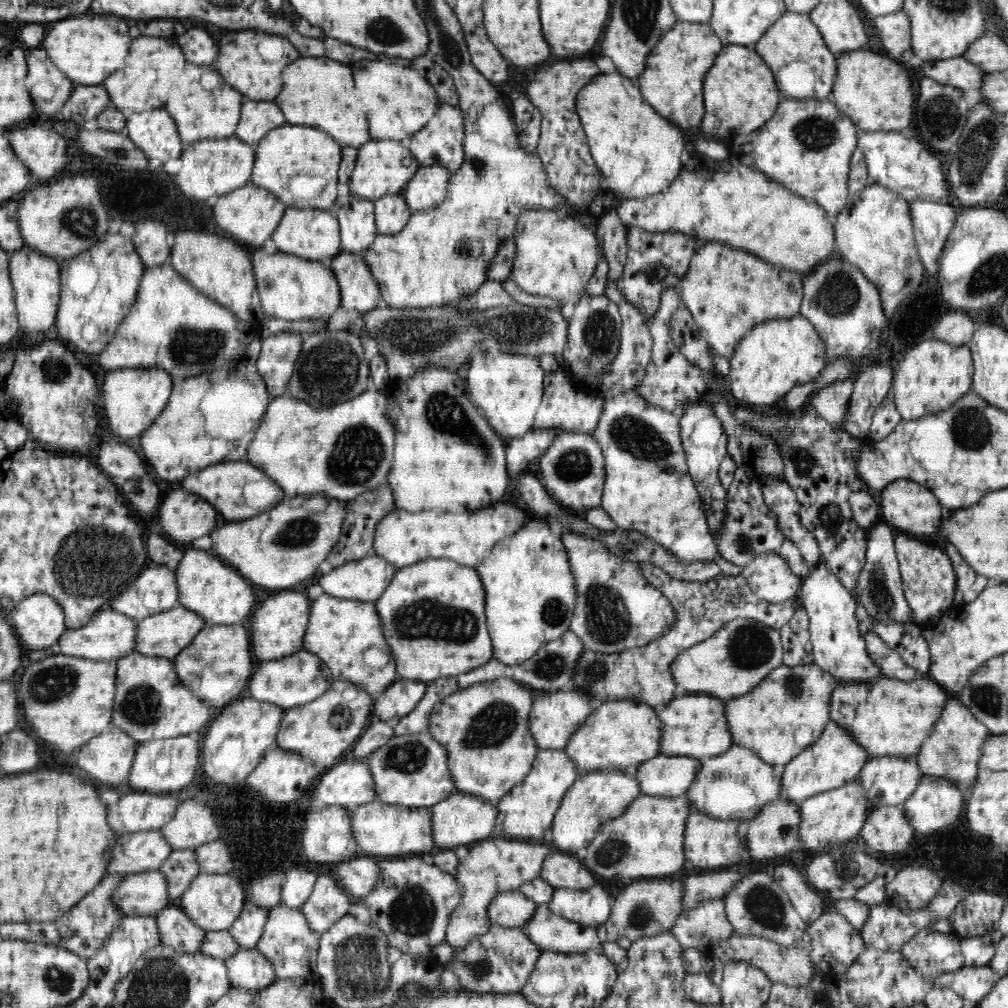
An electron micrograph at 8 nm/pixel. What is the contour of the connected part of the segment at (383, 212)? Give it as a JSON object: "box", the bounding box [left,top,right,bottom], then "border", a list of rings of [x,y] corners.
{"box":[373,193,412,235],"border":[[[402,193],[381,196],[373,203],[375,225],[379,235],[393,235],[400,232],[411,217],[412,210]]]}

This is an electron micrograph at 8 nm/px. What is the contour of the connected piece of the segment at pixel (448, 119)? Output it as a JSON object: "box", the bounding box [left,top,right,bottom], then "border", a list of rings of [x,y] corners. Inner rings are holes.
{"box":[406,102,464,175],"border":[[[440,102],[436,114],[406,141],[420,167],[440,165],[452,175],[464,162],[464,121],[459,107]]]}

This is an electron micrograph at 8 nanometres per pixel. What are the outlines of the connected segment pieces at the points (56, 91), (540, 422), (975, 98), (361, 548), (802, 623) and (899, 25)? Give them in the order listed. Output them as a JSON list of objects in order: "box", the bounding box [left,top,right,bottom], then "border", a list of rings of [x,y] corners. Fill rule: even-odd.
[{"box":[25,48,74,115],"border":[[[42,48],[29,49],[29,54],[26,56],[28,60],[27,75],[25,78],[26,87],[28,87],[31,102],[34,108],[48,112],[48,114],[59,115],[64,103],[68,100],[70,93],[74,88],[72,81],[62,74],[52,61],[49,59],[48,53]]]},{"box":[532,371,604,435],"border":[[[567,371],[545,374],[543,378],[544,394],[542,402],[535,414],[536,420],[534,420],[534,424],[532,424],[532,431],[536,431],[537,429],[544,431],[548,431],[549,429],[560,429],[560,431],[564,431],[564,433],[574,432],[593,435],[600,420],[600,414],[602,414],[602,410],[604,410],[604,399],[600,399],[600,397],[596,397],[594,394],[591,395],[579,389],[574,382],[570,382],[571,378],[572,376],[567,373]]]},{"box":[920,56,985,109],"border":[[[963,56],[922,63],[920,67],[925,77],[944,86],[959,88],[969,109],[974,108],[982,99],[981,80],[985,73]]]},{"box":[325,482,397,567],"border":[[[386,482],[381,483],[372,491],[366,491],[347,501],[347,511],[342,521],[339,539],[333,544],[333,549],[325,558],[326,562],[333,567],[342,567],[352,560],[360,560],[365,556],[374,554],[373,538],[376,525],[386,514],[396,510],[397,506],[393,501],[391,488]]]},{"box":[779,608,814,667],"border":[[[797,608],[794,616],[779,630],[783,644],[783,664],[791,667],[814,663],[809,617]]]},{"box":[873,10,913,64],"border":[[[900,10],[894,14],[874,17],[873,21],[887,56],[902,64],[908,62],[913,56],[908,15]]]}]

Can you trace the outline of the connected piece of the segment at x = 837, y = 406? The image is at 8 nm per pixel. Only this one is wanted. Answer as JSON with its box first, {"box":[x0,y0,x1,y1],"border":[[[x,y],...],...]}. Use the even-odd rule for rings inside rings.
{"box":[807,379,853,427],"border":[[[853,379],[836,381],[834,384],[820,389],[808,400],[807,407],[816,411],[833,427],[844,426],[849,400],[853,391]]]}

